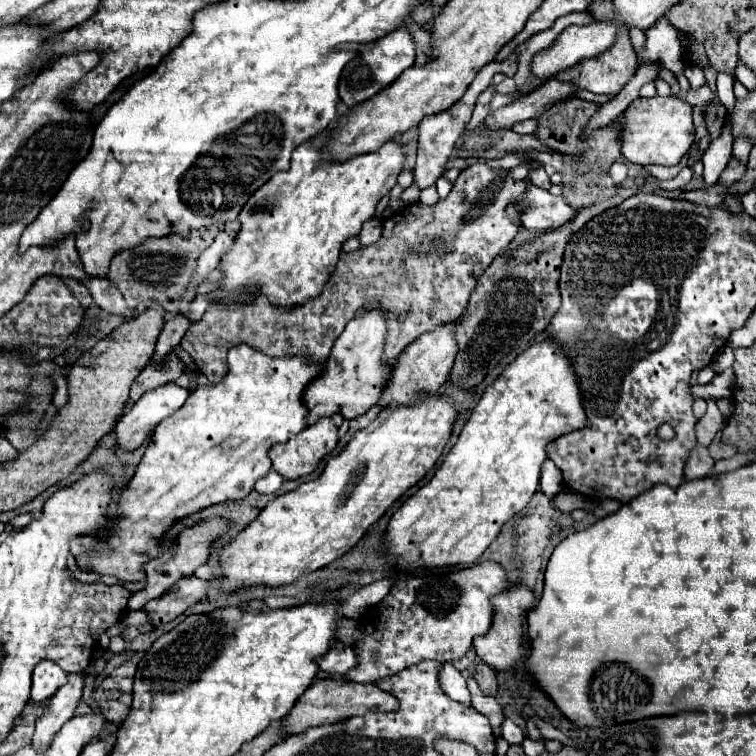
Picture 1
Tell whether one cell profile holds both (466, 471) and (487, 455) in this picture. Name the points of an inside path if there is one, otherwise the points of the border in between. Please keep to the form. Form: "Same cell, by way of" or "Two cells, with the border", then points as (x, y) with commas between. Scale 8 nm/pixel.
Same cell, by way of (474, 460)

